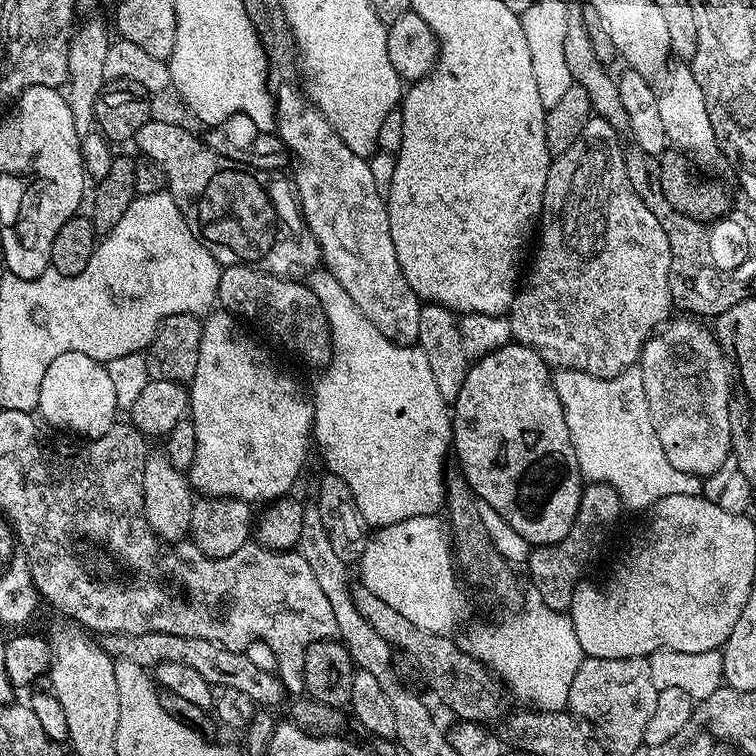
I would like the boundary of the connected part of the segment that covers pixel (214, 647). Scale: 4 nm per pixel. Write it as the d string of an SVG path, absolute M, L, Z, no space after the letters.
M157 632L133 636L114 634L103 637L102 647L109 656L115 659L129 659L147 670L154 670L157 665L166 662L178 662L182 666L190 666L190 670L202 674L202 678L206 678L208 684L230 686L230 690L242 690L242 694L248 695L258 706L276 704L286 696L284 683L279 680L276 672L267 672L254 666L254 662L250 662L247 651L235 652L206 638L182 638L178 634Z

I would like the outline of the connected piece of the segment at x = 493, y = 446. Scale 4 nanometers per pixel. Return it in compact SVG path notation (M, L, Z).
M509 342L498 350L486 354L480 360L469 363L466 380L462 382L462 390L458 390L458 398L451 401L450 415L452 417L452 448L454 449L454 460L460 463L459 475L466 478L466 482L472 487L480 504L489 504L502 519L508 523L529 546L542 544L557 544L570 532L572 523L576 520L580 495L585 490L586 484L580 474L578 466L578 454L574 454L574 442L570 442L570 430L566 426L564 411L560 406L560 399L556 394L556 386L550 375L549 365L534 350L530 350L525 344Z

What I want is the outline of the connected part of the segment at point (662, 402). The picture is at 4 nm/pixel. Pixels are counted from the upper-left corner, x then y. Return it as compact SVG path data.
M692 318L680 319L684 320L673 319L652 333L640 351L638 367L642 386L646 386L646 402L650 402L654 434L670 458L670 466L707 478L730 459L728 409L734 404L734 372L711 327L703 328L703 323Z

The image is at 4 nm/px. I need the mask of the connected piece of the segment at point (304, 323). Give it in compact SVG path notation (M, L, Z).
M227 266L221 271L216 299L223 311L265 328L282 347L289 348L298 359L320 370L332 361L332 335L326 314L322 314L311 287L300 282L296 278L271 276L268 272L257 272L246 266Z

